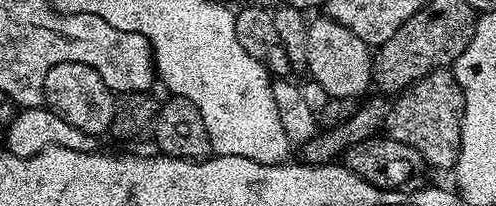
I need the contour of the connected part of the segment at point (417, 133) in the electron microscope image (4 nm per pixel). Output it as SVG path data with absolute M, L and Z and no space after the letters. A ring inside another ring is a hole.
M439 69L420 77L393 100L388 120L389 138L408 145L420 153L425 166L439 167L449 172L458 163L462 148L462 118L464 117L464 97L456 81L453 70Z

